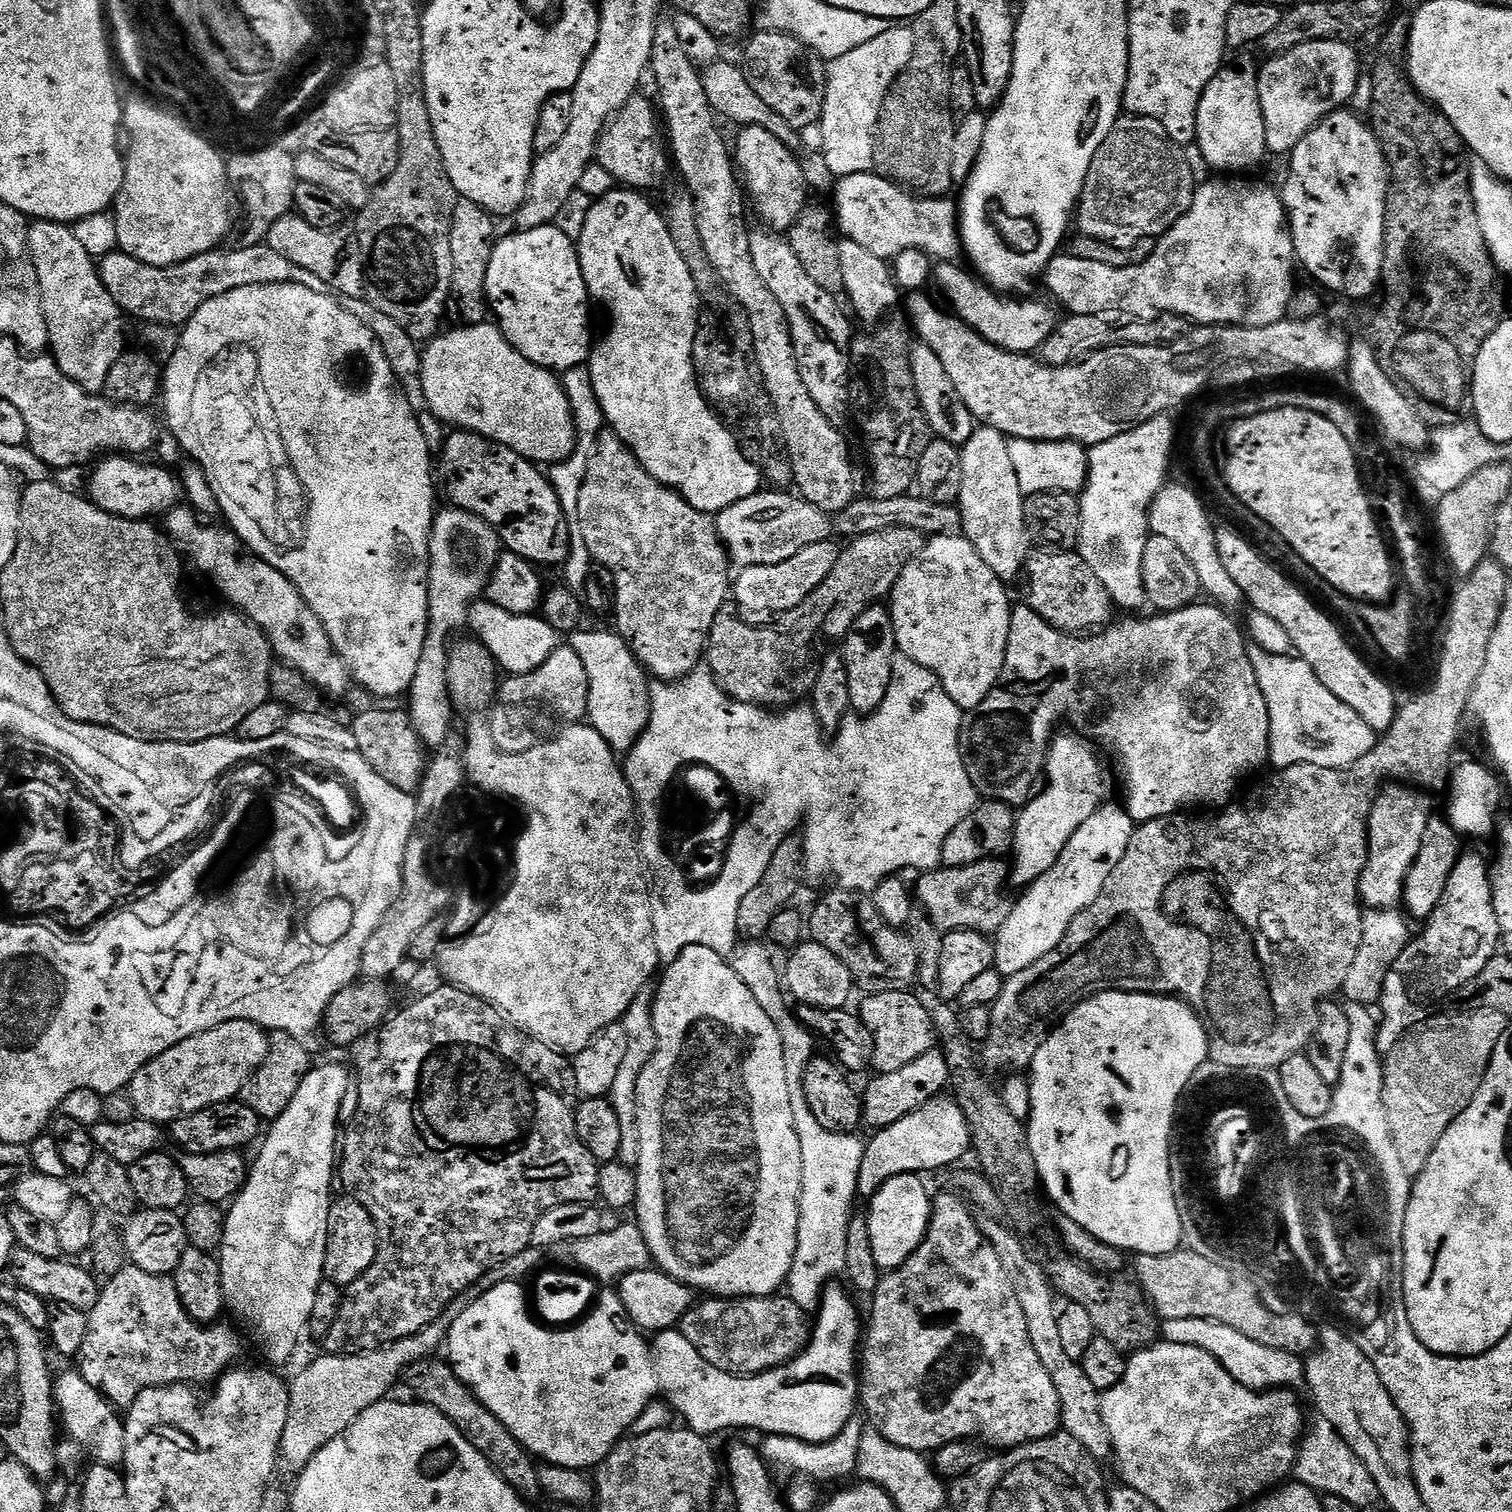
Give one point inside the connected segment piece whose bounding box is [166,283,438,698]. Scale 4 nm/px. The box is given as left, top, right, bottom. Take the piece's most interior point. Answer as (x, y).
(340, 482)

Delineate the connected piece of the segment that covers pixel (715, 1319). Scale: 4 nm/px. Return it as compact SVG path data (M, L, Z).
M787 1295L775 1296L741 1296L739 1298L704 1298L693 1306L678 1323L678 1330L686 1338L686 1342L723 1372L731 1376L757 1376L772 1368L780 1368L793 1357L799 1356L810 1335L810 1316Z

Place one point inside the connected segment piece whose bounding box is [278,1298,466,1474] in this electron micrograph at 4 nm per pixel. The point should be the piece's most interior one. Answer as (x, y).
(326, 1397)

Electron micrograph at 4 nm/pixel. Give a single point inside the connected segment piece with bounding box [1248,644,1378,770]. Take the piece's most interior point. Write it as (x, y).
(1308, 725)

